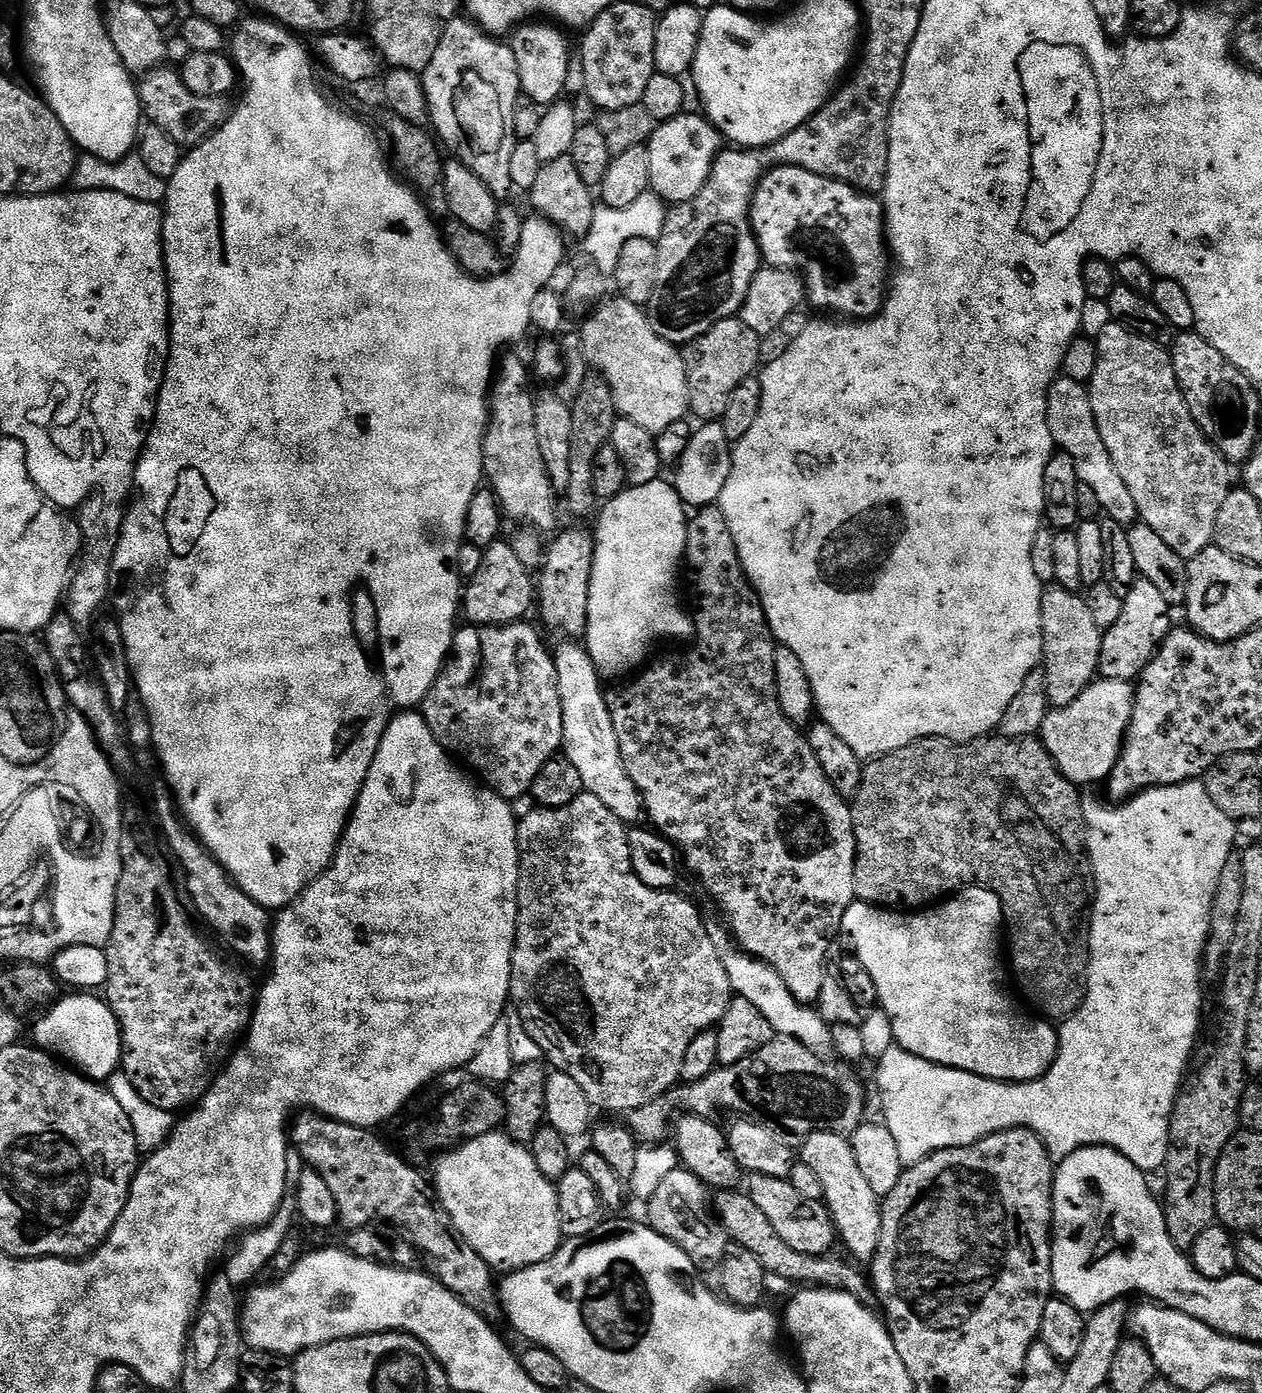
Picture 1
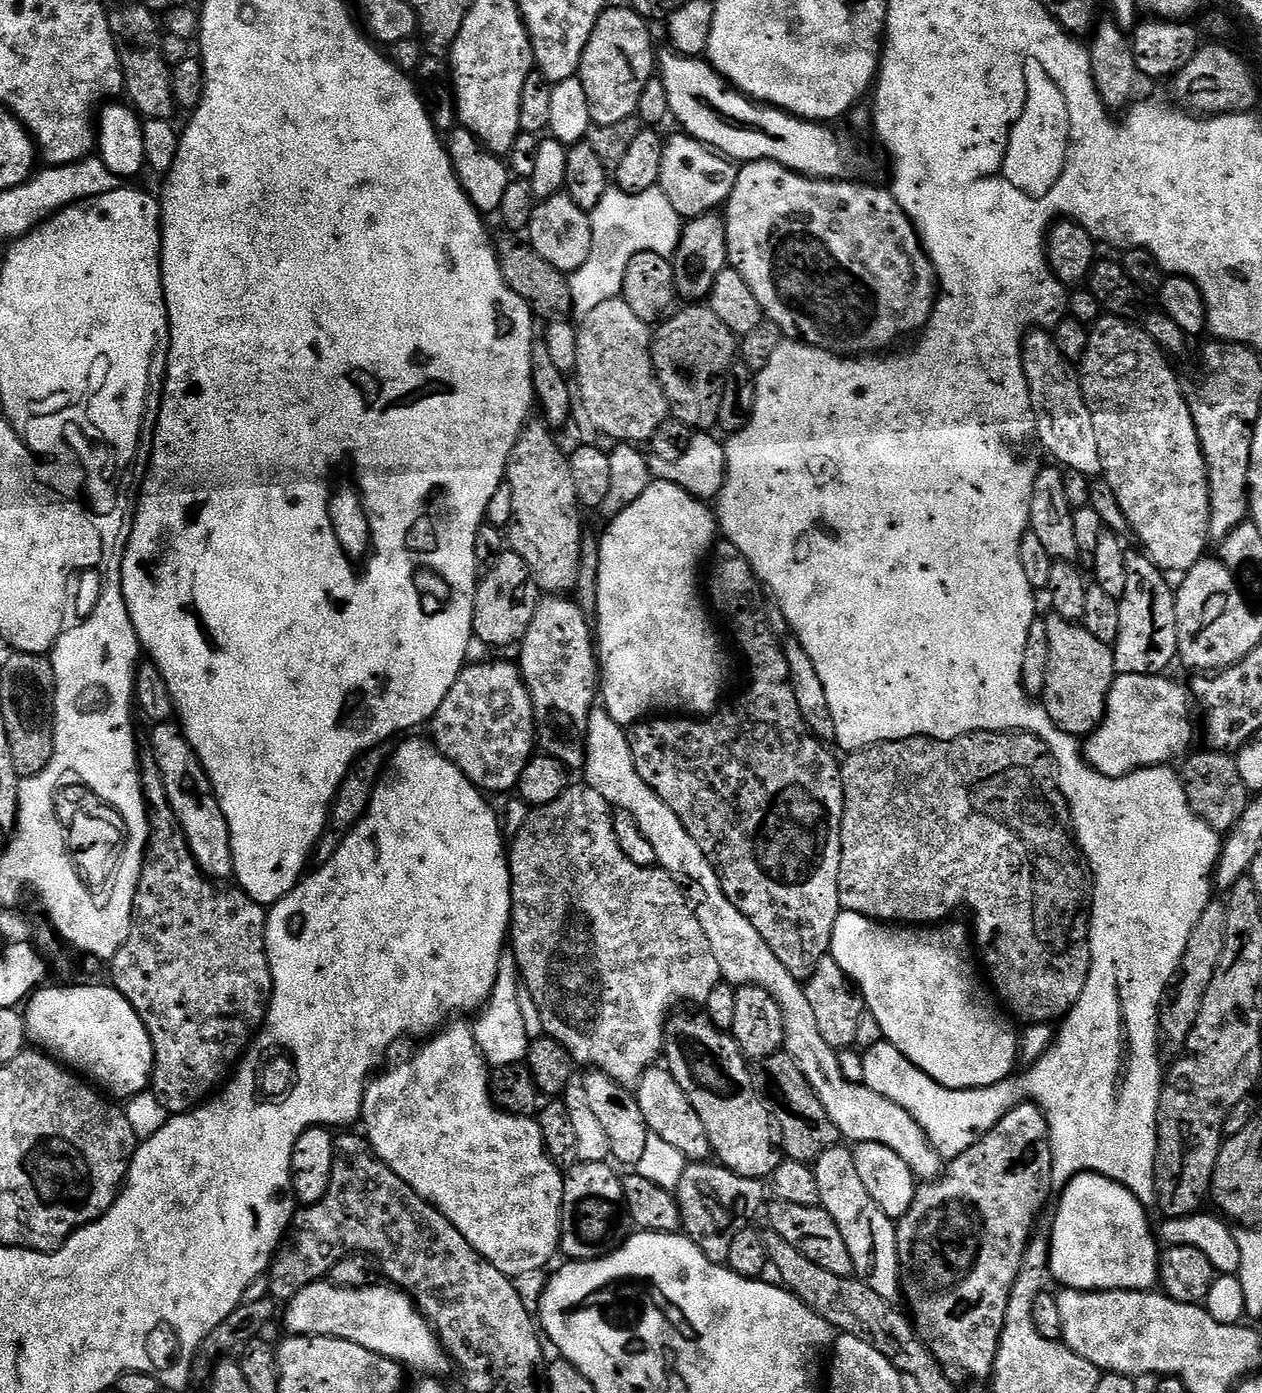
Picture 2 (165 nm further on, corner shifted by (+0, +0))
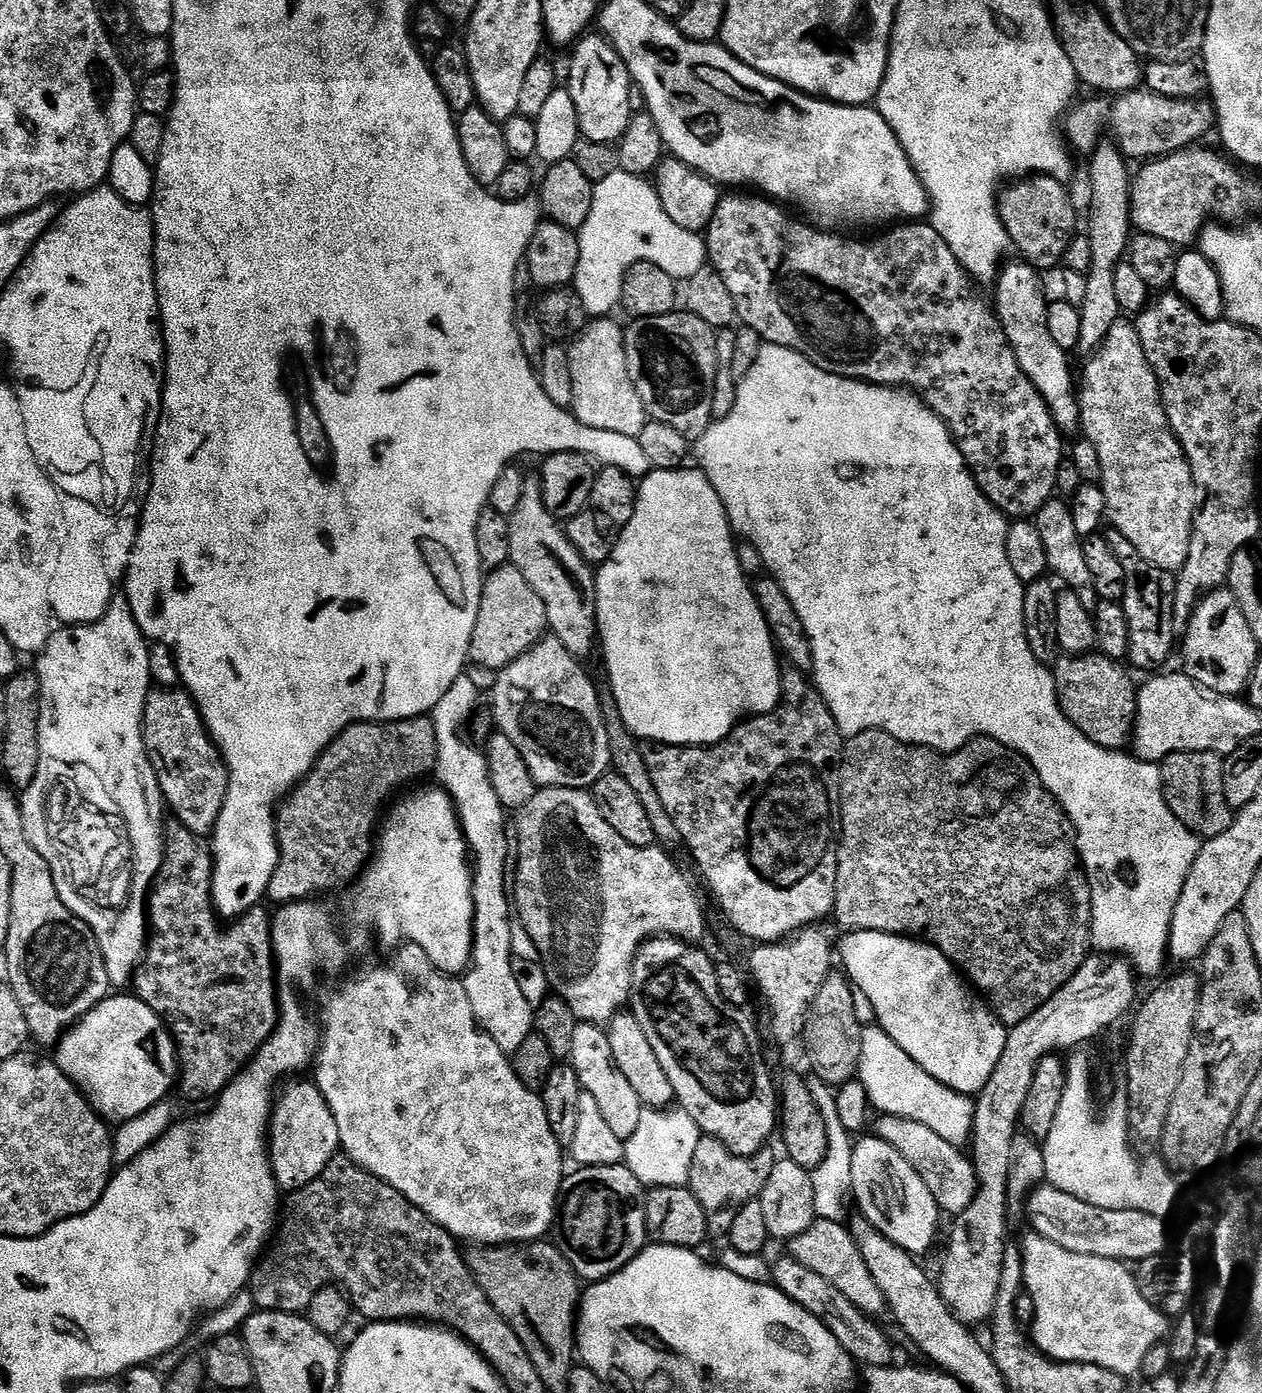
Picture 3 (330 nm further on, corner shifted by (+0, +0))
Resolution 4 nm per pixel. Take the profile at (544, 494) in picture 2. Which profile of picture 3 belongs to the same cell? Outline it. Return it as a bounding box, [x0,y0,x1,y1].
[510,479,598,658]

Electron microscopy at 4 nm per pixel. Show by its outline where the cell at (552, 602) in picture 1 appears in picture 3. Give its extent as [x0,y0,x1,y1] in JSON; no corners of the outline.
[490,634,610,790]

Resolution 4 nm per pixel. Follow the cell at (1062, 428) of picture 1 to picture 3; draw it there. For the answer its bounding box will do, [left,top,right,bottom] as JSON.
[994,262,1080,434]

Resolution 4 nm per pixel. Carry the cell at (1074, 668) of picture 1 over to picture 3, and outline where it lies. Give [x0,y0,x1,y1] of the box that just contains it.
[1054,654,1138,750]

